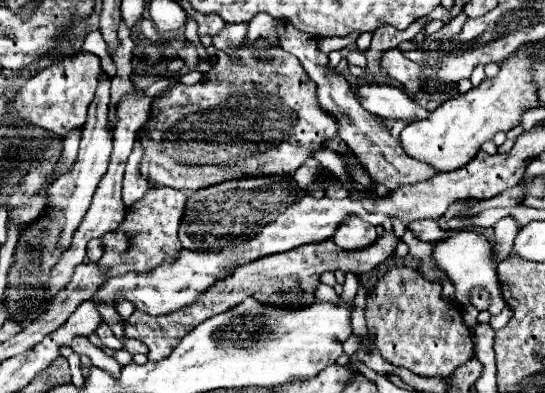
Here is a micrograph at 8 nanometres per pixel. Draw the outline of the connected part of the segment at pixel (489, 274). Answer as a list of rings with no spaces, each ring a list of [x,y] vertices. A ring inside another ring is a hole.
[[[460,230],[460,232],[456,232],[450,240],[444,240],[444,242],[434,244],[432,256],[434,256],[434,260],[444,268],[444,272],[450,276],[450,280],[452,280],[452,284],[454,284],[454,288],[456,288],[456,300],[458,300],[458,302],[468,304],[468,292],[470,292],[470,288],[482,286],[482,288],[486,288],[486,290],[490,292],[490,296],[492,296],[492,304],[490,304],[488,312],[490,312],[492,316],[496,316],[496,314],[502,312],[502,308],[506,306],[506,302],[504,302],[502,292],[500,292],[500,286],[498,286],[498,276],[496,276],[496,270],[494,270],[496,262],[494,262],[492,250],[494,250],[494,248],[490,246],[490,242],[488,242],[482,234],[478,234],[478,232],[474,232],[474,230],[472,230],[472,232]]]

